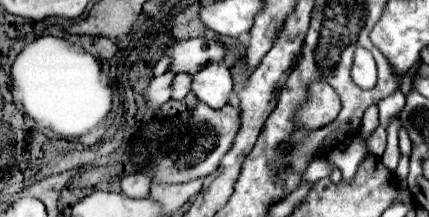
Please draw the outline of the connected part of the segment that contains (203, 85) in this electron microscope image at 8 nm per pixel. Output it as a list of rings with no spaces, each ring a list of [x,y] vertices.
[[[222,62],[208,64],[204,70],[194,74],[192,92],[210,108],[224,108],[232,92],[232,76],[228,66]]]

